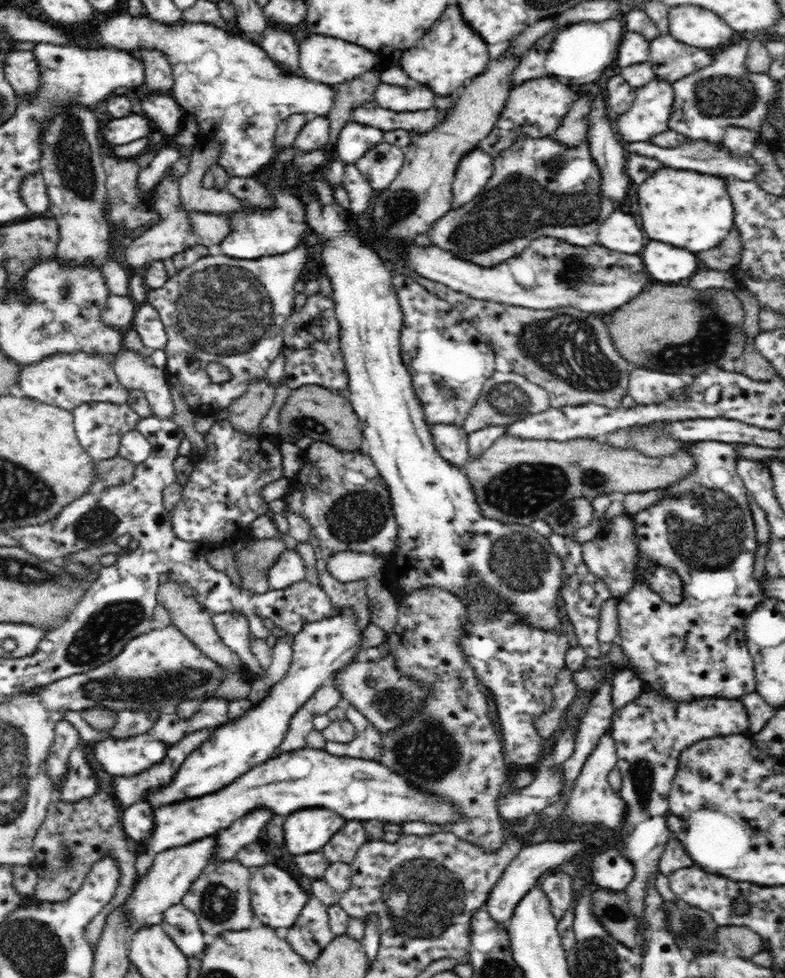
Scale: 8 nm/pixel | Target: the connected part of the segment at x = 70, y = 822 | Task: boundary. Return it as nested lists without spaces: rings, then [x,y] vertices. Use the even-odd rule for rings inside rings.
[[[98,792],[95,796],[85,797],[82,801],[70,804],[66,801],[53,800],[48,806],[47,816],[35,836],[35,859],[29,867],[36,873],[34,895],[40,901],[51,903],[62,902],[74,896],[87,878],[90,868],[98,860],[110,855],[119,864],[121,878],[117,882],[116,894],[109,904],[89,922],[85,928],[86,939],[95,951],[104,933],[107,919],[123,905],[125,898],[132,892],[138,879],[136,854],[131,850],[132,841],[122,829],[120,806],[106,792]]]

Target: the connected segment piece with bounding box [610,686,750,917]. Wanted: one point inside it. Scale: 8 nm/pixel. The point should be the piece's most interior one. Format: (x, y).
(650, 732)

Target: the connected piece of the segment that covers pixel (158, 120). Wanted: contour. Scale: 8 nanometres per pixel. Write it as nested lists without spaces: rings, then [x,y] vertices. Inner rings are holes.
[[[150,93],[147,98],[137,100],[136,109],[152,120],[155,128],[163,130],[164,134],[176,136],[181,130],[185,114],[170,94]]]

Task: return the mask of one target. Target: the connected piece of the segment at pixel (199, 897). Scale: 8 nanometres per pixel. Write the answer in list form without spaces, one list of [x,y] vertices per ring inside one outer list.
[[[238,860],[214,862],[202,869],[180,902],[188,911],[196,914],[202,932],[218,936],[224,932],[224,928],[238,930],[252,928],[252,924],[256,924],[249,891],[252,870]]]

